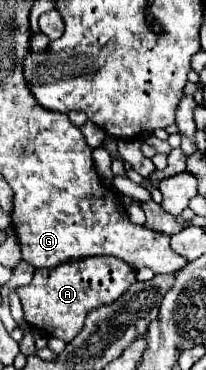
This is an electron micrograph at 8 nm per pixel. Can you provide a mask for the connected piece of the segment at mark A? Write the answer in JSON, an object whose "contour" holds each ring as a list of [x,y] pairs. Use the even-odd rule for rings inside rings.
{"contour":[[[84,258],[50,270],[36,270],[32,282],[20,286],[16,292],[22,302],[24,320],[32,328],[70,342],[82,330],[88,310],[116,302],[134,282],[136,272],[118,258]]]}

